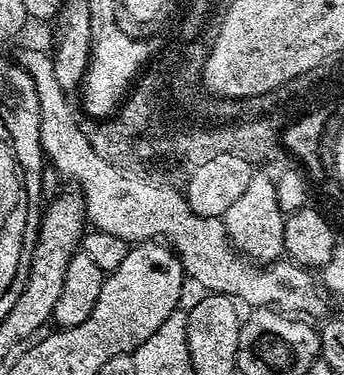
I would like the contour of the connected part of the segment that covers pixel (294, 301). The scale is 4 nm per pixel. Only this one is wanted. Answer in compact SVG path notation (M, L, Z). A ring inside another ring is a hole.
M22 50L16 55L16 61L18 65L24 68L24 72L28 72L28 76L32 76L32 84L36 84L36 92L38 93L38 99L40 100L40 108L42 109L42 127L40 128L40 144L42 145L42 152L47 162L63 179L71 178L73 185L77 187L80 191L84 204L86 205L86 220L87 223L95 230L103 230L104 232L112 232L112 236L120 236L120 240L129 242L131 244L137 244L140 242L149 242L151 240L161 240L167 243L171 250L178 255L180 264L182 265L183 275L187 279L195 278L203 287L201 288L206 292L213 292L216 294L228 294L231 298L237 300L239 303L247 302L247 307L250 308L277 308L291 316L310 316L306 314L322 314L326 310L326 302L328 306L328 294L325 289L320 285L319 279L314 278L309 269L304 266L298 265L297 262L291 262L289 260L279 260L276 262L268 262L262 265L255 264L246 257L245 254L238 253L235 250L232 243L230 243L230 237L226 235L226 226L222 222L221 218L209 218L208 216L196 216L196 212L192 212L192 208L186 203L185 193L181 189L172 187L172 186L157 186L152 184L148 180L136 180L132 176L128 176L124 172L120 172L112 164L108 164L108 160L104 160L104 156L96 156L96 152L92 148L92 144L88 144L88 136L84 136L82 131L83 123L78 122L80 119L79 111L76 109L75 103L74 106L70 103L71 95L64 88L60 88L60 83L56 80L56 68L54 67L53 57L49 53L46 54L42 50Z

